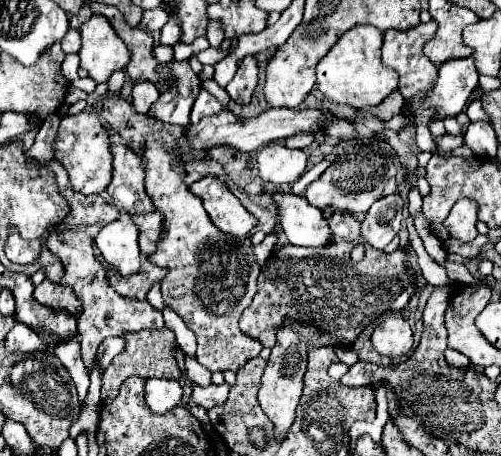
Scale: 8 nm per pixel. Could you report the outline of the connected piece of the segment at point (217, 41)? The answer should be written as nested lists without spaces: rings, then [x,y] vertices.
[[[208,23],[206,29],[206,38],[211,47],[219,47],[225,40],[221,23]]]

